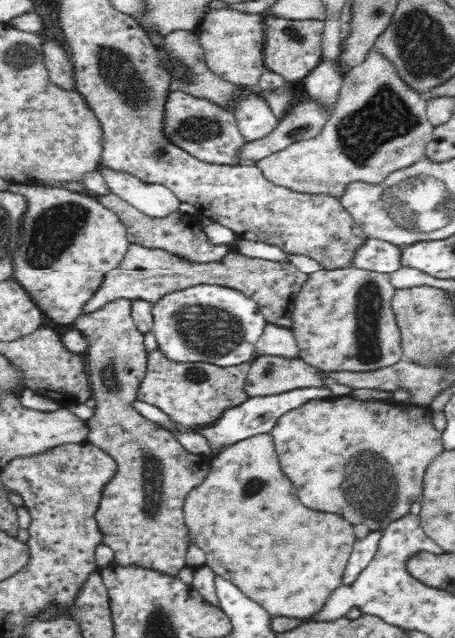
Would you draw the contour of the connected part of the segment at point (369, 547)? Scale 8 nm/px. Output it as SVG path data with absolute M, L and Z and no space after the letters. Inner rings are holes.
M373 531L365 539L357 539L355 541L353 553L351 553L351 559L349 559L349 565L347 565L345 575L343 575L343 585L351 585L357 579L357 575L365 567L369 567L371 559L379 551L379 543L381 543L381 531Z

